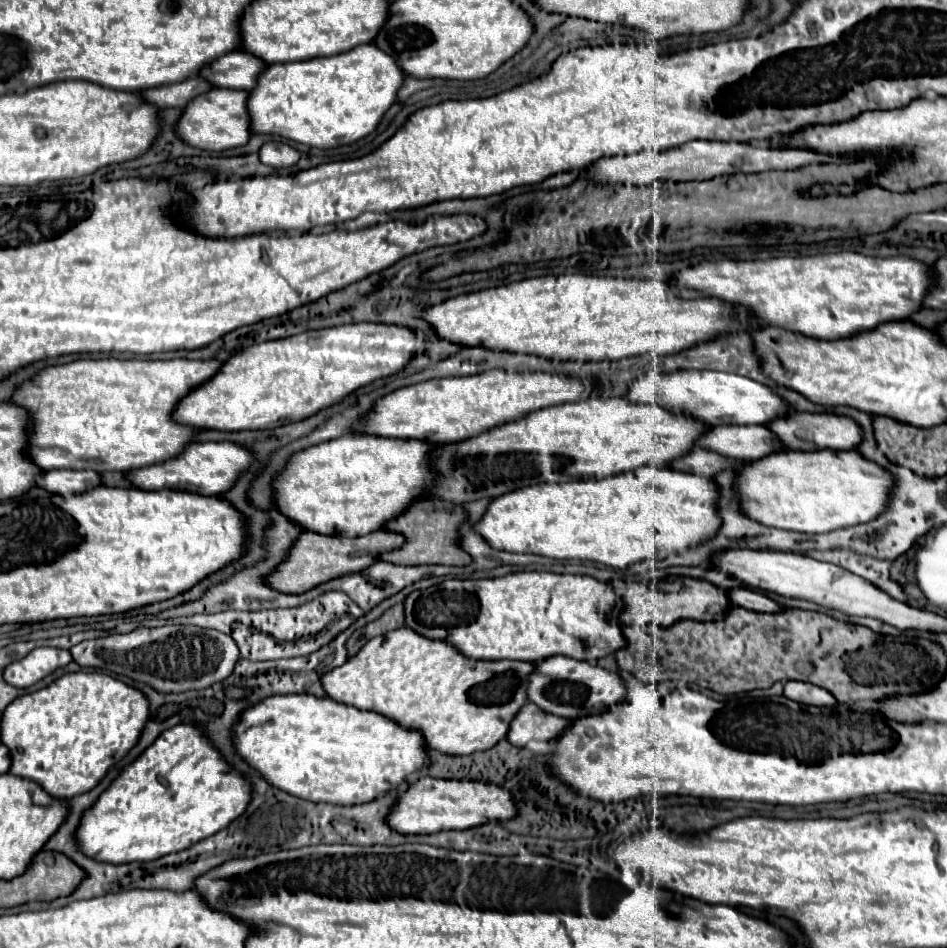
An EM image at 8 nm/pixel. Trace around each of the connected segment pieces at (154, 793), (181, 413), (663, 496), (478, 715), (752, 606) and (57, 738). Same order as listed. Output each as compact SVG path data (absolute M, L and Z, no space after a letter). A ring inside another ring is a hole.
M177 724L165 730L133 764L123 768L119 778L99 796L91 812L83 816L77 840L87 856L101 862L127 864L157 860L165 854L185 850L197 840L213 836L217 830L229 826L247 810L251 794L251 782L221 756L199 724Z
M343 324L269 340L233 354L205 384L185 394L173 420L201 430L267 430L303 420L353 390L399 372L425 340L409 328L387 324Z
M641 466L629 472L621 472L617 476L609 476L603 480L579 480L579 482L567 482L567 484L535 484L517 492L507 492L505 496L499 496L497 500L489 502L487 512L483 514L483 518L473 526L473 530L493 548L493 550L505 550L505 552L515 552L515 554L539 554L539 556L547 556L547 558L557 558L557 560L591 560L591 562L599 562L611 568L627 568L635 562L647 560L647 558L655 558L655 556L667 556L671 550L685 550L689 546L697 546L705 540L709 540L709 536L717 534L717 528L721 526L721 520L717 516L717 486L713 480L695 476L695 474L685 474L685 472L677 472L671 468L657 468L657 466Z
M403 626L369 640L357 656L325 674L323 688L341 704L381 712L421 730L431 750L473 754L493 748L507 736L511 720L527 704L525 676L535 670L533 664L515 660L481 662L481 670L477 666L477 660L461 656L453 644L429 640ZM475 688L481 692L473 696Z
M735 588L735 590L729 592L729 596L731 596L731 602L735 606L743 606L747 610L761 610L761 612L781 612L781 610L785 610L785 606L777 604L769 596L765 596L761 592L747 590L747 588Z
M101 672L63 674L49 686L17 698L13 704L9 704L9 708L5 708L1 720L1 742L11 752L13 764L9 772L35 780L57 798L85 794L107 776L109 768L113 768L129 754L129 750L139 742L139 736L149 718L149 700L137 688L131 688L125 682Z

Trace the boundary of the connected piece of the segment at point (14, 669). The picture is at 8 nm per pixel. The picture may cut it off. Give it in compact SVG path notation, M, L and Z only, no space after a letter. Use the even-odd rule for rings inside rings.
M35 648L25 658L11 662L3 670L5 682L13 684L15 688L27 688L51 674L57 668L63 668L71 662L69 650L61 648Z

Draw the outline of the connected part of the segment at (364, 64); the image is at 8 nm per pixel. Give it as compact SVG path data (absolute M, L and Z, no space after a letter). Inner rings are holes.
M361 44L349 52L335 56L313 58L303 62L271 64L259 74L255 88L249 92L247 98L249 130L251 134L281 136L321 150L345 146L357 142L359 138L365 138L377 128L383 114L395 102L395 94L403 84L403 80L405 76L397 72L397 64L393 64L393 60L385 56L385 52L377 52L377 48L373 48L371 44Z

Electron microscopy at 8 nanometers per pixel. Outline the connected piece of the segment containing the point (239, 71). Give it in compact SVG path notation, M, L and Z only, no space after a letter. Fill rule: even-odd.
M235 50L201 68L199 76L213 88L249 90L253 88L253 76L257 76L257 68L265 68L259 58Z

